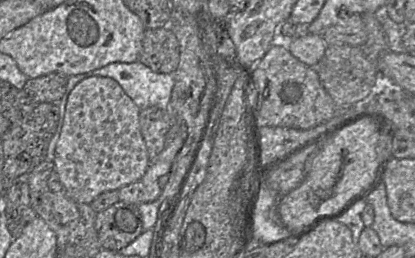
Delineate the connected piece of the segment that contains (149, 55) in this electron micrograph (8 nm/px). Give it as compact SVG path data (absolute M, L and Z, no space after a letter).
M169 27L145 30L138 61L156 73L172 74L178 68L179 59L179 41Z

